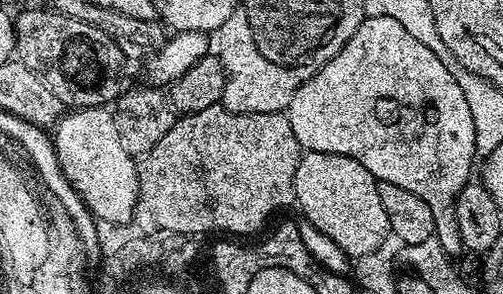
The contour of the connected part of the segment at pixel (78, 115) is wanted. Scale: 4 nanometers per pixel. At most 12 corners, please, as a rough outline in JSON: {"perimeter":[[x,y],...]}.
{"perimeter":[[107,108],[55,123],[61,172],[90,208],[127,218],[136,159]]}

